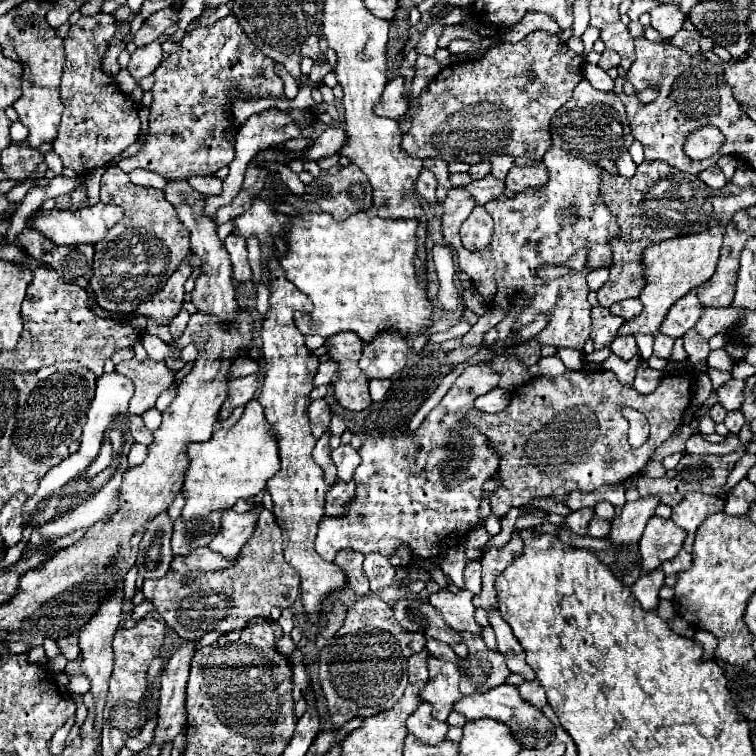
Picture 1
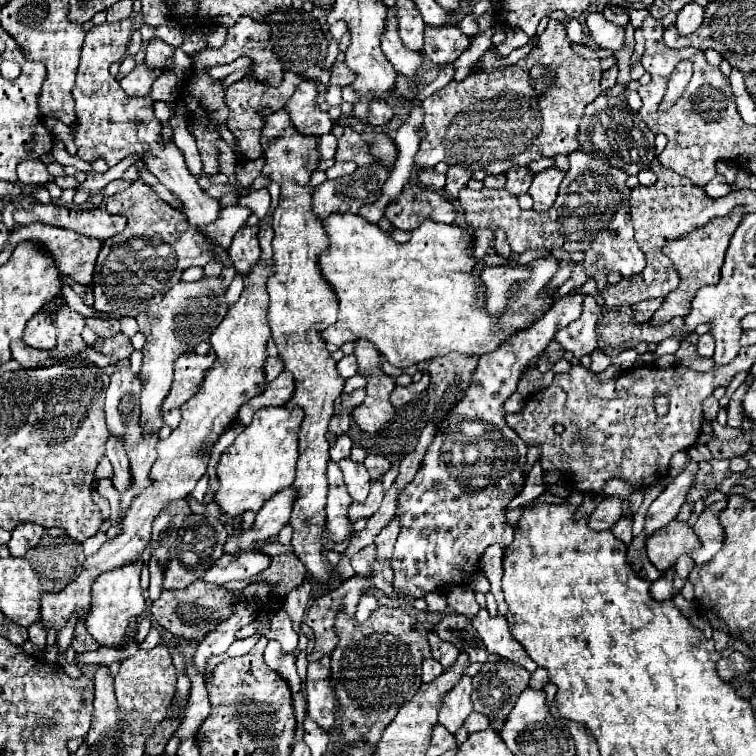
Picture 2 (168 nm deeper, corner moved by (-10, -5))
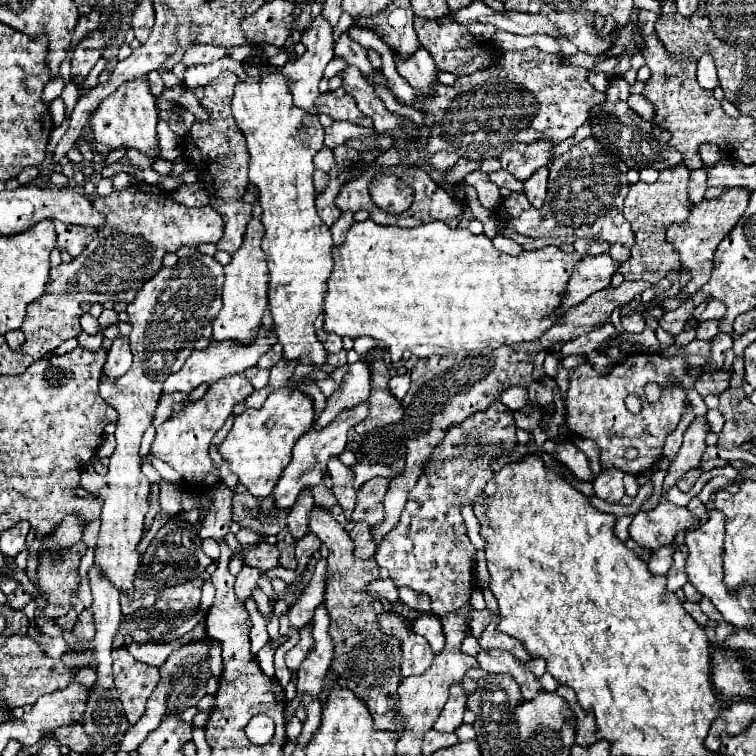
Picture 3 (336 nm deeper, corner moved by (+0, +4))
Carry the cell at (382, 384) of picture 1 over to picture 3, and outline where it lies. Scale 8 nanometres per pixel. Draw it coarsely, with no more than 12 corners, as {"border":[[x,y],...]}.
{"border":[[408,372],[390,378],[390,390],[398,400],[410,388]]}

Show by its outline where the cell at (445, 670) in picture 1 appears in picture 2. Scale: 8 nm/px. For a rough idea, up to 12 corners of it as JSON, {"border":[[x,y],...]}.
{"border":[[472,681],[442,695],[438,723],[450,733],[472,713]]}

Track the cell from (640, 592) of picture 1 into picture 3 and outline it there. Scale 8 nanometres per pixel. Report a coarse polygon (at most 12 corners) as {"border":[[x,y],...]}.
{"border":[[676,544],[652,552],[648,568],[652,574],[666,574],[672,566]]}

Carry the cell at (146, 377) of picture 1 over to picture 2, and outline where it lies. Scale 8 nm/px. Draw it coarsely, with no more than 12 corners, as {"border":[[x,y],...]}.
{"border":[[186,353],[174,361],[174,383],[162,413],[186,403],[214,355]]}

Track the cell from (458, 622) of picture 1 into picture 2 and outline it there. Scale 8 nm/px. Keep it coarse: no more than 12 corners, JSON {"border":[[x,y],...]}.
{"border":[[482,607],[470,621],[488,653],[538,667],[512,637],[504,617]]}

